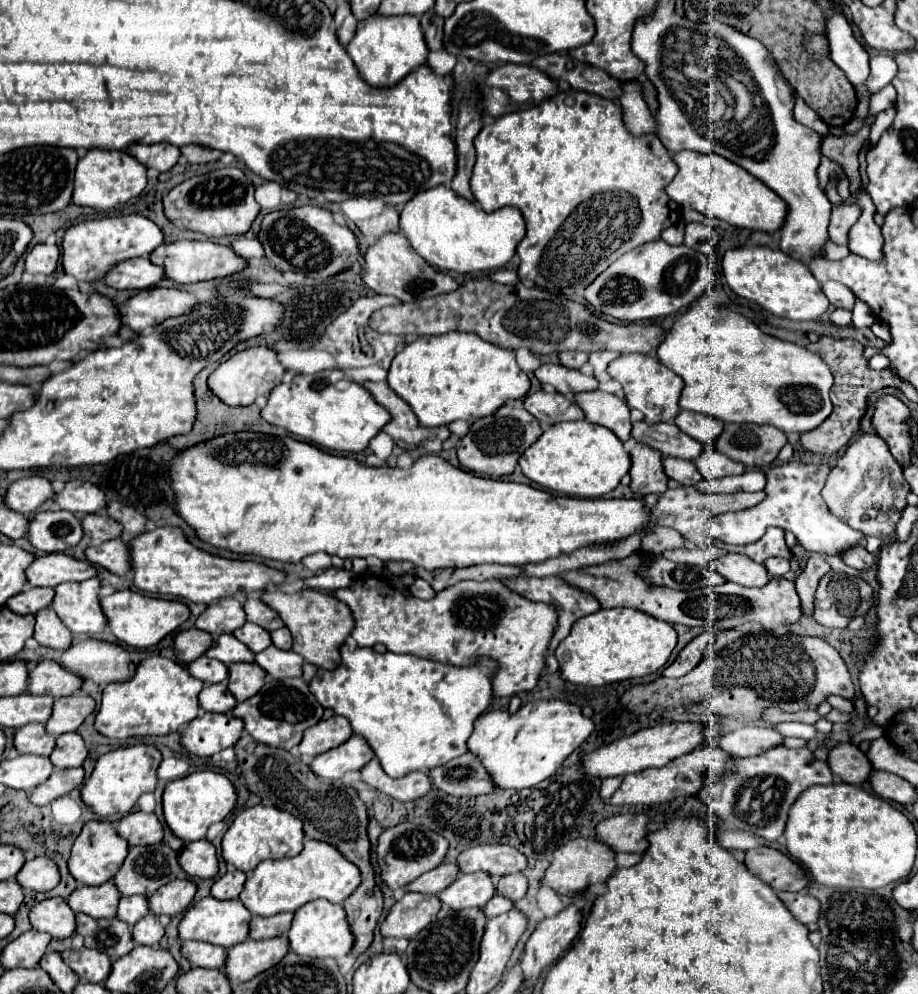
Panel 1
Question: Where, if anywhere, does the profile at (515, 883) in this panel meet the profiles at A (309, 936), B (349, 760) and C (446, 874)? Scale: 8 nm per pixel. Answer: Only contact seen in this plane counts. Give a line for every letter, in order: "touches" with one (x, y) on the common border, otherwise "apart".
A: apart
B: apart
C: apart

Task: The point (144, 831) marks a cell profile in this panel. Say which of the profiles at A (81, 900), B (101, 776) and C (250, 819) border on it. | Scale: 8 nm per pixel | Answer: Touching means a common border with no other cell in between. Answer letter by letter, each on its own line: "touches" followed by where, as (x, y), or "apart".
A: apart
B: touches (128, 813)
C: apart

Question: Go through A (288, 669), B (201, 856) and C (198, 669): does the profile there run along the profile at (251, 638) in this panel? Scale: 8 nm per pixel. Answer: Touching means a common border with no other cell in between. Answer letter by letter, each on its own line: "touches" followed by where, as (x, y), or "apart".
A: touches (264, 649)
B: apart
C: apart

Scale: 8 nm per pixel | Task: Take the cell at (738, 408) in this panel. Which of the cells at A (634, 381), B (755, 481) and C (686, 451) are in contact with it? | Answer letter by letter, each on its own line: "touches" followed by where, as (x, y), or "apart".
A: touches (676, 374)
B: apart
C: apart

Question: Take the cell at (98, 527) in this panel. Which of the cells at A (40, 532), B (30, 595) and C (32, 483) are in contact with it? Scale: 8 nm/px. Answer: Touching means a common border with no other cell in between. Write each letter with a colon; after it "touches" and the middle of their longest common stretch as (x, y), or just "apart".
A: touches (80, 525)
B: apart
C: apart

